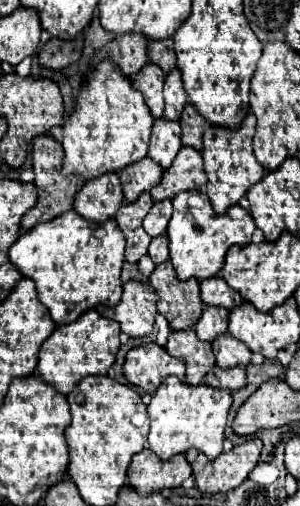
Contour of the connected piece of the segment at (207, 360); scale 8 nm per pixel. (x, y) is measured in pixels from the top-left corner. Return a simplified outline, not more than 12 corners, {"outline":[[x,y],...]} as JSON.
{"outline":[[193,329],[171,333],[165,351],[187,365],[187,385],[215,367],[211,345]]}

